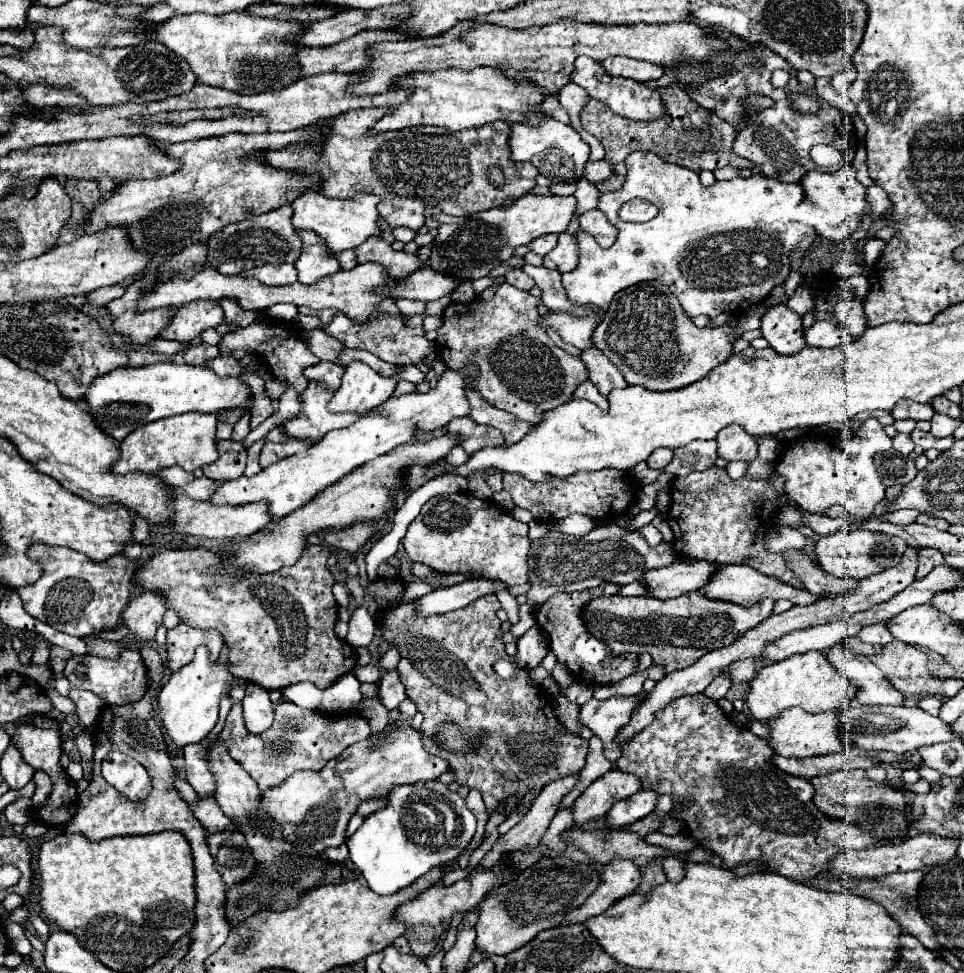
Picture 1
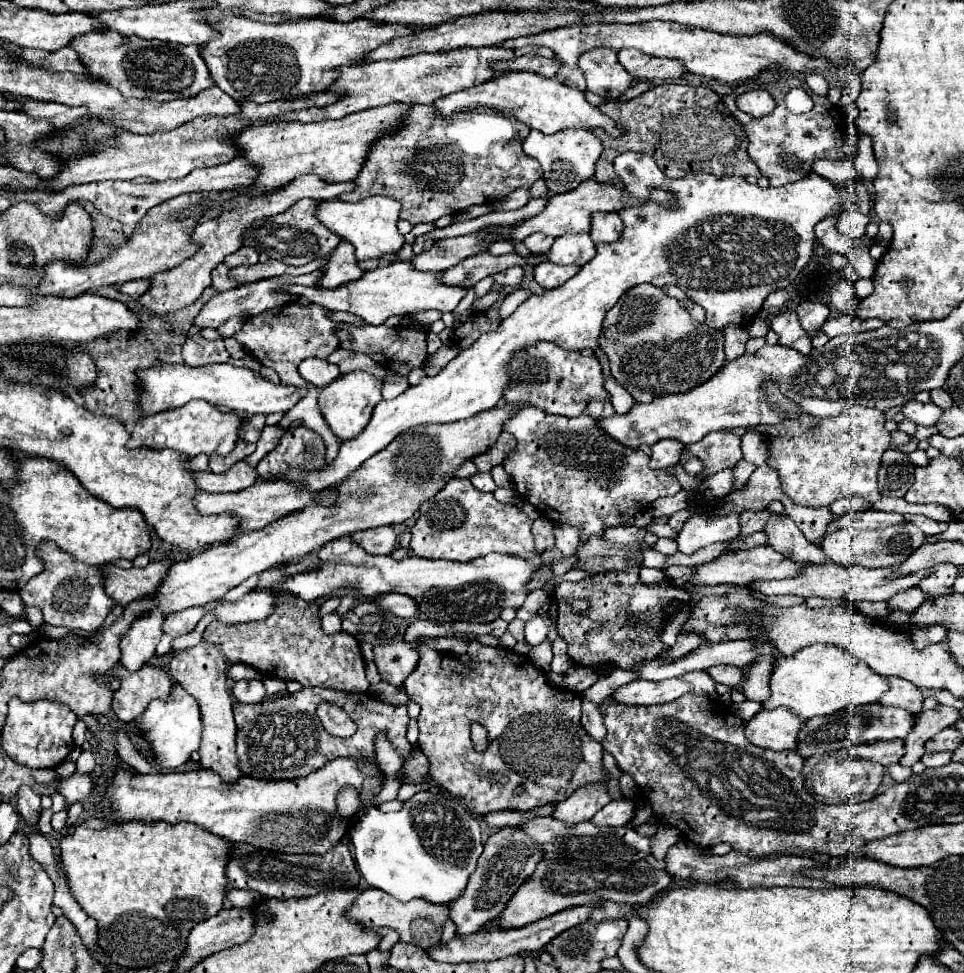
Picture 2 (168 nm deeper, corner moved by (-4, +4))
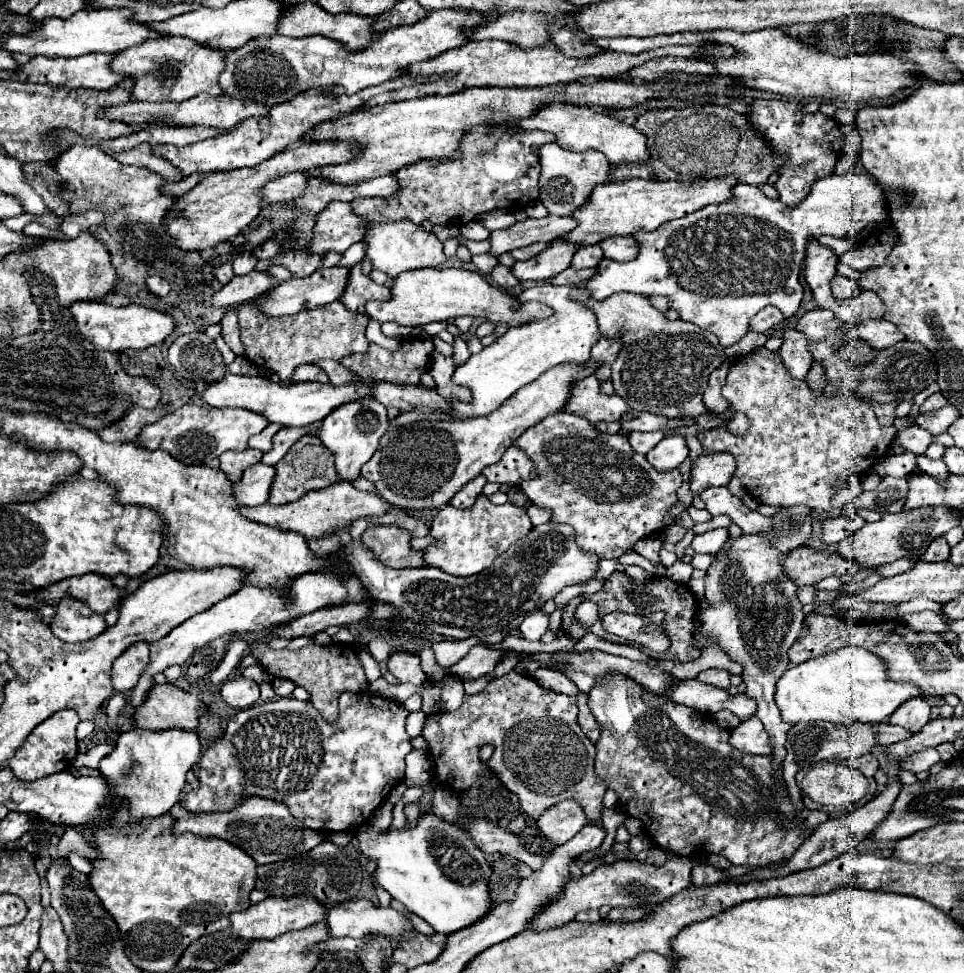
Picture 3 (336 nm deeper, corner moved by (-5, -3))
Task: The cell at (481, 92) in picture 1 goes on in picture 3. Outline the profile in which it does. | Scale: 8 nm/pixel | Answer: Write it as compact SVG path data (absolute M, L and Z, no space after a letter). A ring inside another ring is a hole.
M556 103L550 105L550 109L540 109L532 117L518 121L522 129L540 129L556 135L556 143L568 151L600 151L604 153L612 165L622 165L622 163L644 163L650 155L646 149L646 135L640 133L636 127L626 125L606 113L598 113L594 109L584 109L576 105L564 105Z

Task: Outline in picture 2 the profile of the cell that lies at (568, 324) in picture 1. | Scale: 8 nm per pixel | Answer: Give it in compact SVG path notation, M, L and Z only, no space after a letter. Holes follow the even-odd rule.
M625 152L619 158L615 158L615 170L625 182L627 194L637 198L641 204L635 208L623 208L619 210L619 216L625 224L625 230L621 238L613 244L597 244L597 256L587 262L567 284L555 290L545 290L543 296L531 294L509 318L505 318L495 332L483 334L471 348L463 350L457 358L453 358L437 376L429 378L425 376L417 386L409 386L403 394L399 394L393 400L381 400L373 414L371 422L365 426L365 430L351 438L343 440L339 454L333 462L327 462L321 470L303 470L303 468L291 468L285 474L273 476L269 480L283 480L289 484L295 484L299 490L307 492L319 492L323 488L335 486L343 482L351 472L355 472L367 458L389 446L397 436L403 432L421 426L421 424L447 424L457 420L467 420L483 410L491 410L503 394L503 386L509 380L507 362L513 358L513 352L535 344L537 340L551 340L567 350L585 350L597 348L597 338L601 332L601 322L605 314L617 304L617 300L633 286L649 282L655 286L667 286L675 284L699 306L705 308L707 324L715 330L723 330L727 324L747 326L755 314L759 312L763 300L779 290L787 288L795 276L807 266L811 260L813 244L815 244L815 224L823 220L829 214L839 214L843 208L849 208L857 202L855 188L849 186L845 192L839 192L835 186L831 186L825 178L817 174L809 174L797 182L779 186L779 188L761 188L757 184L749 184L741 176L713 176L707 172L689 172L683 178L669 178L663 170L659 170L653 156L643 152ZM653 190L667 190L673 198L669 206L663 206L655 200L649 200Z

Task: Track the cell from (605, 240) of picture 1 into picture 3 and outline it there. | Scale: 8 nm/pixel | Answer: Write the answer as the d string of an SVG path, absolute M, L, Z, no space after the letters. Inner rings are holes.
M608 237L598 243L606 259L612 261L630 261L638 255L638 243L634 237Z

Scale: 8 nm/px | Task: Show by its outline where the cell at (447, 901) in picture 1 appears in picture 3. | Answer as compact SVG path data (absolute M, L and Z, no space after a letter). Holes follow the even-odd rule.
M368 899L348 901L328 911L328 935L330 937L354 937L384 935L400 941L404 929L412 929L412 923L392 907L376 907Z

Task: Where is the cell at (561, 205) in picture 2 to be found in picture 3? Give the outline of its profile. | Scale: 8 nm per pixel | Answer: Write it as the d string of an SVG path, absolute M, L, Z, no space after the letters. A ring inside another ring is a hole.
M716 177L716 179L696 179L696 181L648 181L632 179L622 183L598 185L588 199L588 205L580 207L572 217L578 221L578 227L564 235L572 243L600 243L606 237L614 235L634 235L638 231L654 231L666 221L686 217L710 203L724 203L732 199L732 189L738 183L738 177Z

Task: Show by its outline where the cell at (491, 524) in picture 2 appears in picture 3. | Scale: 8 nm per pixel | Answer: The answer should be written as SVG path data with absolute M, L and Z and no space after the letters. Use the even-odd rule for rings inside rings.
M480 495L472 509L446 505L432 521L430 535L436 537L436 543L426 549L426 563L454 577L470 577L488 569L500 553L504 553L514 541L522 539L530 529L532 523L526 509L516 507L510 501L504 505L492 505L486 495Z

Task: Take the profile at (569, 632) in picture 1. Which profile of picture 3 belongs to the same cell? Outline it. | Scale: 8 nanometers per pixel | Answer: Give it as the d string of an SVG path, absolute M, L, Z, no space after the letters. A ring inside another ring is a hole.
M614 571L610 579L606 579L606 585L602 591L594 593L594 595L580 595L580 597L574 597L566 607L564 607L564 615L562 615L562 629L574 637L574 639L580 639L582 635L586 635L588 631L590 633L596 633L608 641L614 643L614 635L606 633L602 629L602 617L612 613L612 611L621 611L628 614L640 614L648 615L656 611L664 611L666 613L666 621L664 621L664 630L666 635L672 641L672 647L668 653L654 653L646 647L640 647L646 655L650 655L652 659L670 659L670 661L694 661L700 657L700 651L696 651L696 645L694 645L694 629L696 629L696 613L698 613L698 605L696 605L696 599L692 595L692 591L688 589L688 585L682 585L682 583L674 583L672 579L668 577L654 577L642 585L636 585L630 577L626 577L624 573L620 571ZM582 601L594 601L600 609L600 619L590 627L582 627L578 621L574 621L574 609L582 603Z

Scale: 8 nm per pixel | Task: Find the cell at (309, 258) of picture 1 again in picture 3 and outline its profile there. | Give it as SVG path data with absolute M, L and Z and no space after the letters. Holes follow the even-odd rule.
M360 263L352 267L350 271L350 281L346 285L346 291L344 295L340 297L340 301L344 301L344 305L354 311L354 313L360 313L360 315L366 315L364 313L364 307L368 301L386 301L390 297L390 289L386 285L378 285L374 283L368 275L364 275L360 271Z

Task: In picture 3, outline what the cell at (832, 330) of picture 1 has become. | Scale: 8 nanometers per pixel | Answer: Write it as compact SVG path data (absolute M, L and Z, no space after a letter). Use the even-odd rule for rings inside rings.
M880 319L880 321L866 321L864 325L854 325L852 331L860 335L864 341L868 341L876 349L888 349L896 345L898 341L904 341L906 337L898 331L896 325Z

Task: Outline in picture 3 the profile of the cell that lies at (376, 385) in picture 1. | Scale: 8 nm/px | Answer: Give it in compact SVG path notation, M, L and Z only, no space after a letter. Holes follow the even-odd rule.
M364 399L354 401L348 405L340 405L340 409L334 409L320 425L318 439L328 447L334 455L334 469L342 481L354 481L360 477L360 469L378 449L380 437L388 431L388 419L386 419L386 407L378 403L376 399Z

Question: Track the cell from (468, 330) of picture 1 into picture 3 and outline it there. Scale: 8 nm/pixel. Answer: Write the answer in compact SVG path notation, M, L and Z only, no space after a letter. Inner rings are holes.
M594 375L582 379L574 385L572 397L564 411L584 415L592 425L598 421L628 421L632 417L632 409L628 403L618 395L604 395L600 393L598 379Z

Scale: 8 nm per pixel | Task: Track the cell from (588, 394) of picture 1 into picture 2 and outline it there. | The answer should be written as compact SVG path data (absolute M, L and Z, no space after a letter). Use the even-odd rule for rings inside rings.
M591 398L591 400L589 400L587 410L585 410L585 414L587 414L587 416L593 416L593 418L611 416L613 412L615 412L615 410L613 410L613 406L611 406L611 402L609 402L609 400L595 400L595 398Z

